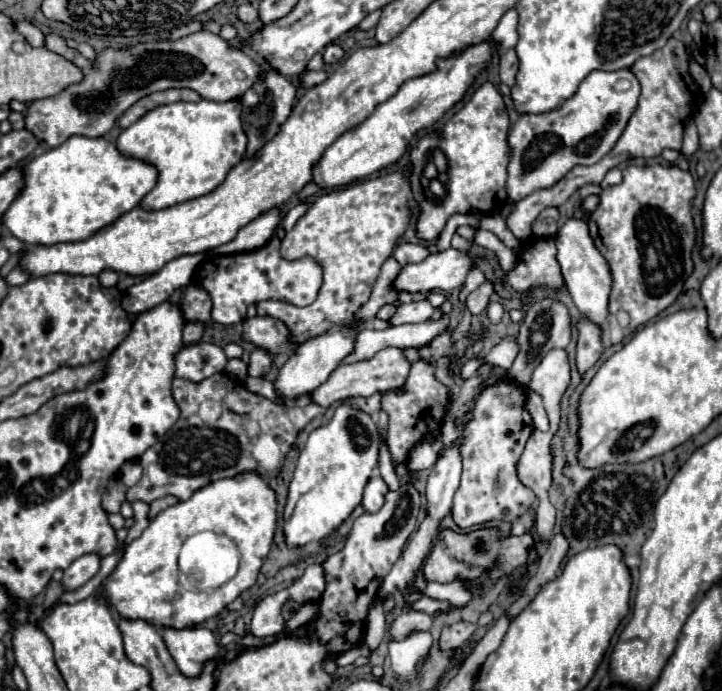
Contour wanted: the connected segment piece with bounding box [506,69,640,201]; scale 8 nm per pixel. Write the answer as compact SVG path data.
M630 69L618 71L592 71L580 89L562 101L560 107L530 115L522 113L510 131L512 159L508 165L508 201L520 201L534 189L552 187L574 165L594 165L618 141L632 113L638 107L640 83Z

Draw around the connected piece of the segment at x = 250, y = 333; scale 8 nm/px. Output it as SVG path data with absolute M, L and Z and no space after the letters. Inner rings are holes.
M252 317L244 321L244 341L258 345L260 349L268 351L274 357L274 365L278 369L286 363L288 357L294 353L298 343L292 339L288 327L272 317Z

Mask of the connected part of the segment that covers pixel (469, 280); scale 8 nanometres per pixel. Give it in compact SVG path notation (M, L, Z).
M470 269L470 271L468 271L468 277L466 277L466 283L464 283L462 291L460 291L460 301L464 303L466 293L470 293L470 291L478 289L484 281L486 281L486 277L484 277L484 273L482 273L480 269Z

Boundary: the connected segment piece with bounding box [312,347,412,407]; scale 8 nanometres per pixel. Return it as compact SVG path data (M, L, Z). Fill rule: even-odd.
M386 347L386 349L382 349L382 353L378 353L370 361L358 361L358 363L350 363L350 365L342 363L328 377L328 381L322 383L312 393L312 399L314 399L314 403L318 403L322 407L330 407L332 403L344 403L350 397L372 397L374 393L388 393L388 391L392 391L396 387L402 387L406 383L410 367L412 367L412 363L406 359L404 349Z

